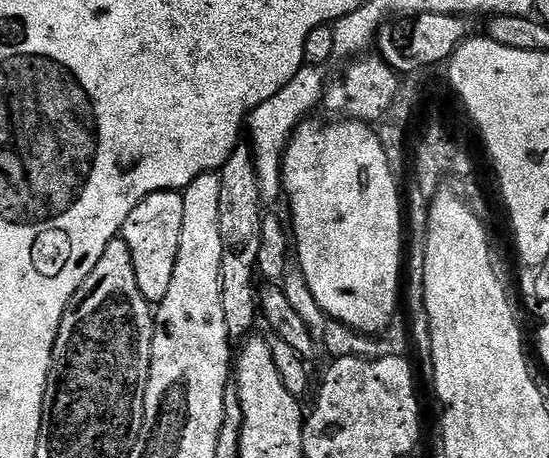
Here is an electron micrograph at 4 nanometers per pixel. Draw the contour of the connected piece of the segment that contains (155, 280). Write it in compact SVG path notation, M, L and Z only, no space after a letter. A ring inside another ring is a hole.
M162 191L142 199L130 219L126 219L122 230L122 240L130 247L130 259L134 259L134 275L138 279L138 291L149 305L159 306L170 291L170 279L174 279L174 263L178 263L178 242L182 239L182 199L183 192Z

